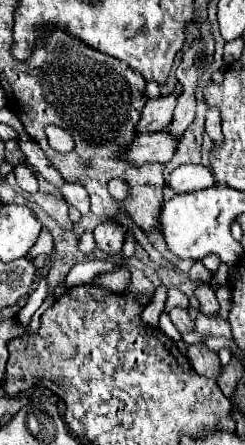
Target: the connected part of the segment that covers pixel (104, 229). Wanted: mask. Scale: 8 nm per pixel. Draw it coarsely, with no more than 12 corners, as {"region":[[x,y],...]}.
{"region":[[109,220],[93,230],[97,248],[105,254],[121,252],[123,224]]}

